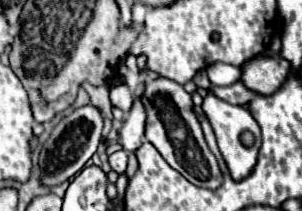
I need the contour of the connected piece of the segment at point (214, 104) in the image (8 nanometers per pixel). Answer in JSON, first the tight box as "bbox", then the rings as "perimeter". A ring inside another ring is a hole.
{"bbox":[202,89,260,179],"perimeter":[[[208,89],[206,97],[204,97],[204,101],[202,101],[202,111],[206,113],[206,117],[210,119],[210,123],[212,123],[212,127],[214,127],[218,147],[220,147],[226,163],[228,163],[228,169],[230,169],[230,173],[232,173],[232,179],[244,179],[244,177],[248,175],[248,171],[252,171],[252,167],[256,165],[256,157],[258,157],[258,149],[260,149],[260,127],[258,127],[258,123],[252,119],[250,111],[246,111],[242,106],[231,105],[219,99],[210,89]],[[244,131],[250,131],[250,133],[254,135],[254,145],[246,147],[246,145],[242,143],[240,135],[242,135]]]}

